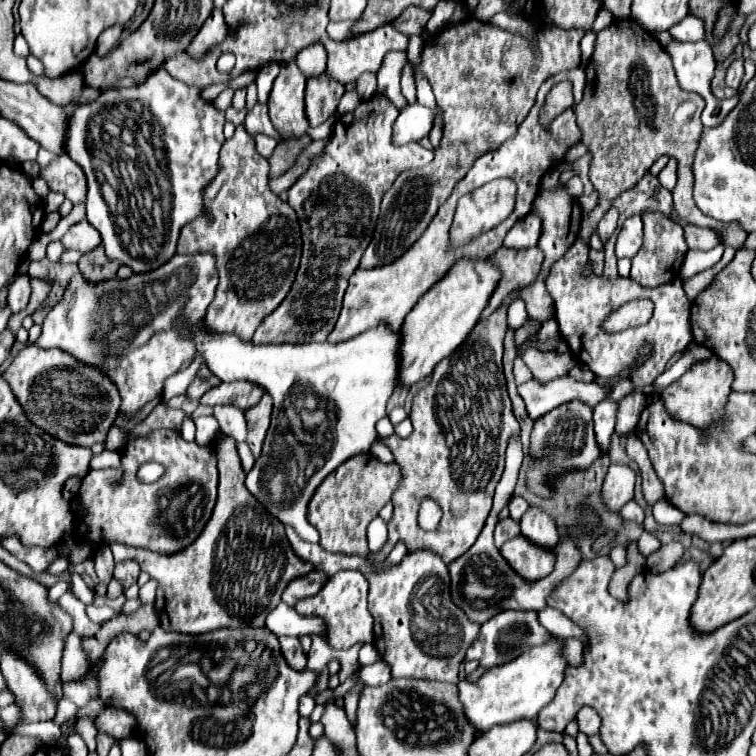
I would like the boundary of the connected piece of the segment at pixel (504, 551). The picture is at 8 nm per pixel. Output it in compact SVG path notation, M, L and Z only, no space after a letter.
M517 535L501 547L501 555L513 565L513 569L525 579L541 579L553 571L555 553L549 547L537 545L523 535Z

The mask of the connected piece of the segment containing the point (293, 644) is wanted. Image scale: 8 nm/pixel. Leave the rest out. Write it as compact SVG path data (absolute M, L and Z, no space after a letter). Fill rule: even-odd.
M283 635L283 637L279 637L279 643L281 643L281 651L283 651L289 667L301 671L301 669L307 665L307 655L305 655L305 651L301 649L299 637Z

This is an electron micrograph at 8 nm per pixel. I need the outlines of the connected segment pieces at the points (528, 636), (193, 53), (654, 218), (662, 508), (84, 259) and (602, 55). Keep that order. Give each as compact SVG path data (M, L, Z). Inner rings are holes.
M517 609L501 611L499 615L489 619L485 625L481 625L481 631L479 631L477 639L467 649L465 661L477 659L485 669L499 667L499 665L505 665L505 663L517 659L521 653L529 651L531 647L543 645L551 639L553 639L553 635L539 623L537 611L517 611Z
M215 9L209 15L209 19L205 21L205 25L199 29L197 37L187 47L187 55L193 59L201 59L213 45L219 45L221 39L225 39L225 37L227 37L227 23L223 19L223 13L219 9Z
M643 213L643 245L639 249L639 253L631 259L631 277L633 281L645 285L645 287L659 287L663 283L673 281L675 277L679 277L679 269L683 265L683 257L687 253L687 245L683 239L683 227L679 221L665 217L661 213Z
M662 499L653 505L653 516L659 525L671 526L680 524L685 515L669 501Z
M99 245L99 247L95 247L93 251L87 251L87 253L81 255L81 259L79 259L79 269L81 269L81 273L85 275L85 279L103 281L103 279L115 277L117 269L119 269L119 263L117 263L117 261L111 261L111 259L105 255L103 245Z
M615 19L615 23L611 23L597 35L595 53L585 73L585 97L575 107L575 113L577 125L583 133L581 141L593 155L589 165L589 179L599 191L599 203L591 213L583 215L579 239L583 243L589 243L597 223L611 207L611 201L629 187L635 187L661 155L669 155L679 161L675 207L679 219L713 229L721 237L723 245L739 249L747 239L747 231L739 223L721 223L711 219L709 215L701 213L693 201L691 165L703 131L701 113L705 109L705 99L679 87L667 49L663 49L663 45L633 19ZM685 103L691 103L693 107L687 113L681 111L679 121L677 111Z

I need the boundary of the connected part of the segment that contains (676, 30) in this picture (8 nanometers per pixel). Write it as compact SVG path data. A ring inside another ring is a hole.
M687 15L677 27L673 27L673 31L669 31L677 41L701 41L705 39L705 21L695 17L695 15Z

